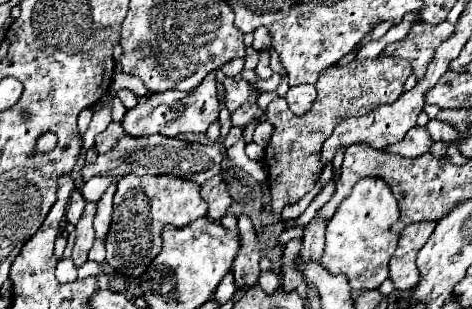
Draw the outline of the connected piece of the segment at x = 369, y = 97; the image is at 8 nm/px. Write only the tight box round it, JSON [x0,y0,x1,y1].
[265,55,411,215]

